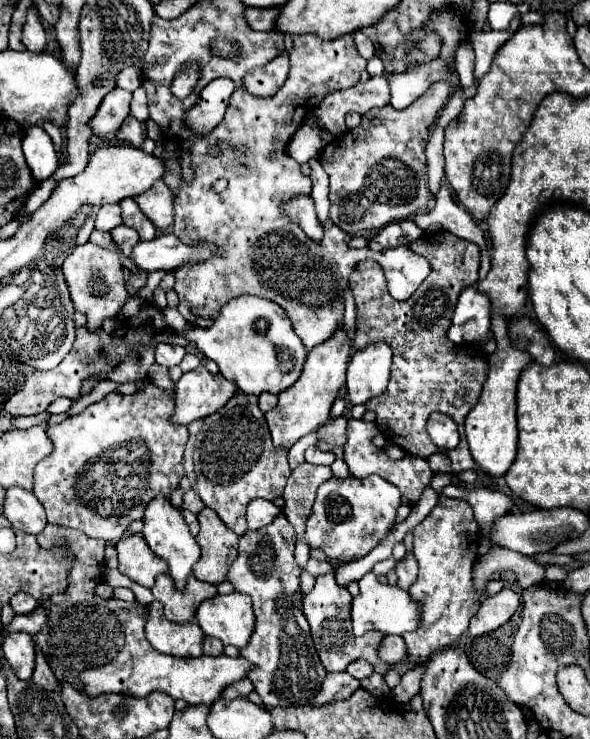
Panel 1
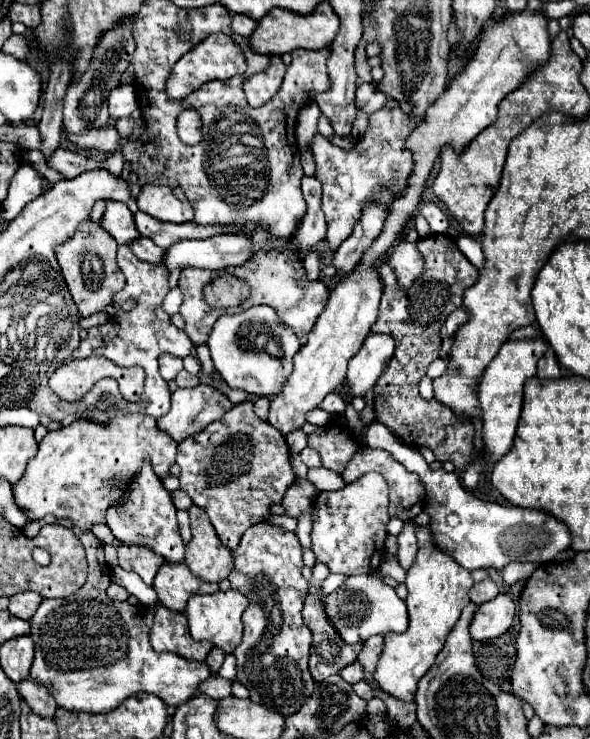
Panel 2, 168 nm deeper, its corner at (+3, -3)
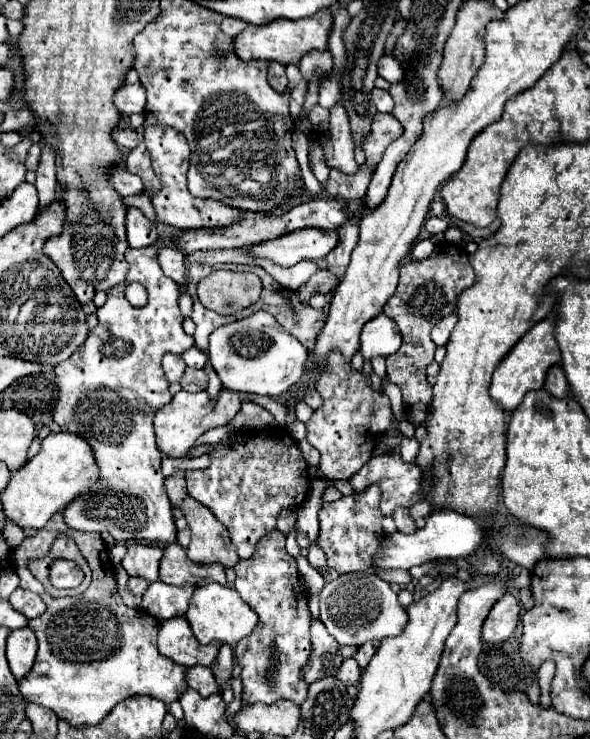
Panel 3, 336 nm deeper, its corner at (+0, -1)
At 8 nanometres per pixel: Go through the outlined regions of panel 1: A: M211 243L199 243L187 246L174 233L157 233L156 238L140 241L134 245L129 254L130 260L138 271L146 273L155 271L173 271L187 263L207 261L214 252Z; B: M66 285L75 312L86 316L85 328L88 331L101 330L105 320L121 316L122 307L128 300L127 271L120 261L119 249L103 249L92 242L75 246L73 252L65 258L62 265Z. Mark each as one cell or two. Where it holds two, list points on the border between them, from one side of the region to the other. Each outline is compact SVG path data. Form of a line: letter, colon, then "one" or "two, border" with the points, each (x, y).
A: one
B: one

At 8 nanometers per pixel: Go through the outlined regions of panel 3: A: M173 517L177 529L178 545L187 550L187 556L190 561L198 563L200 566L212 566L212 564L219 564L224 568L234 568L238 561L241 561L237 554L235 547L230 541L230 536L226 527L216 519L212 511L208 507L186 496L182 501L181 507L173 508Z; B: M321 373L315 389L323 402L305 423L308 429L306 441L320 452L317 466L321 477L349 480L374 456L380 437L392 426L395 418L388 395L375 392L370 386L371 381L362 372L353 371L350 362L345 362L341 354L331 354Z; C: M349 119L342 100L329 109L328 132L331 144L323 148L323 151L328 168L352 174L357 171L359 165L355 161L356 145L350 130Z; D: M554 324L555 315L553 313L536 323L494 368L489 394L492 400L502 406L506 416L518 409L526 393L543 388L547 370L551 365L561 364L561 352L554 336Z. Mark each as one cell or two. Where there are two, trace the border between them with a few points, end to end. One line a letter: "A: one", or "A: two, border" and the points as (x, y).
A: two, border (179, 507), (190, 531), (187, 549)
B: one
C: one
D: one

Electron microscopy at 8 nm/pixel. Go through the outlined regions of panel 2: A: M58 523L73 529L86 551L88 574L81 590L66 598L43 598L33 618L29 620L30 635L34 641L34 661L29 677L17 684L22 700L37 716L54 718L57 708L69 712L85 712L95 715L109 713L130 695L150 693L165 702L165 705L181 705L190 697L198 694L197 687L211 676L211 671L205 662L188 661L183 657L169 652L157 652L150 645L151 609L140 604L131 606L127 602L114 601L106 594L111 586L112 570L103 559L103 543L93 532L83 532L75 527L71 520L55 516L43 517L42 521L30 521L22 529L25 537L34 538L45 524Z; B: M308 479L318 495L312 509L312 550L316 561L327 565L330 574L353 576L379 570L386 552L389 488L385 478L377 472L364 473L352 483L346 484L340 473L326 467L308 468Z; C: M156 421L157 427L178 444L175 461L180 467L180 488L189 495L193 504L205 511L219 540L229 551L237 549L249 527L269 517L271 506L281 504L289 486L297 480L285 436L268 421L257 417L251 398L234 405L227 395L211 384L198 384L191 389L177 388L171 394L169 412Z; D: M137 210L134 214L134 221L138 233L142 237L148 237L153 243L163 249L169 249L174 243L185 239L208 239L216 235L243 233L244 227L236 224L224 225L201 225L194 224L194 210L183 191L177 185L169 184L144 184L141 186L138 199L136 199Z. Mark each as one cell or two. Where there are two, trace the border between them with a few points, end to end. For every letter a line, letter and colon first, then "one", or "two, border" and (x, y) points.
A: two, border (28, 679), (41, 683), (53, 697), (58, 707)
B: two, border (346, 486), (339, 490), (323, 490), (318, 492)
C: two, border (234, 406), (220, 418), (213, 420), (178, 444)
D: two, border (137, 210), (143, 210), (159, 220), (176, 223), (193, 222)

